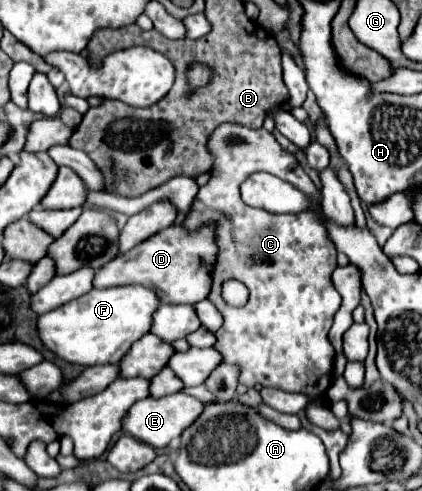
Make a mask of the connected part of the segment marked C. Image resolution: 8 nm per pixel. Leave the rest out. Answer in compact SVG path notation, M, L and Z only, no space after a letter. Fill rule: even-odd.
M222 124L216 128L216 134L210 136L208 142L210 152L214 154L214 166L212 166L212 178L206 186L200 188L190 216L184 220L184 226L194 230L202 226L204 222L218 222L218 262L214 270L214 284L210 292L210 300L218 306L218 310L224 316L222 328L216 332L216 350L222 352L224 362L238 364L242 368L240 372L240 384L252 388L256 384L260 386L274 386L288 392L306 394L310 398L310 404L306 408L306 418L324 430L336 430L340 426L338 418L332 414L328 404L328 388L332 386L332 374L334 374L334 348L328 340L328 330L332 326L332 316L336 314L336 308L340 308L340 294L332 284L332 272L336 268L336 248L332 240L328 240L328 234L324 232L324 226L318 222L318 218L312 212L302 214L272 214L260 208L252 208L242 202L240 198L240 184L248 178L252 172L270 172L284 180L290 180L292 184L312 184L308 174L300 168L298 160L286 152L276 138L260 130L250 130L240 124ZM226 280L238 280L246 284L250 298L244 306L236 308L224 302L222 298L222 284Z

